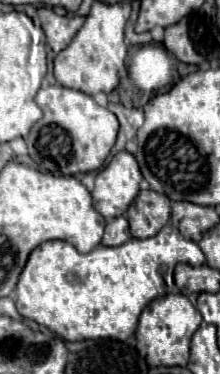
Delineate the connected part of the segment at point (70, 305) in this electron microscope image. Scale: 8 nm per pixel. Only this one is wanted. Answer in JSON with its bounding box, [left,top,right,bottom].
[16,224,204,342]

